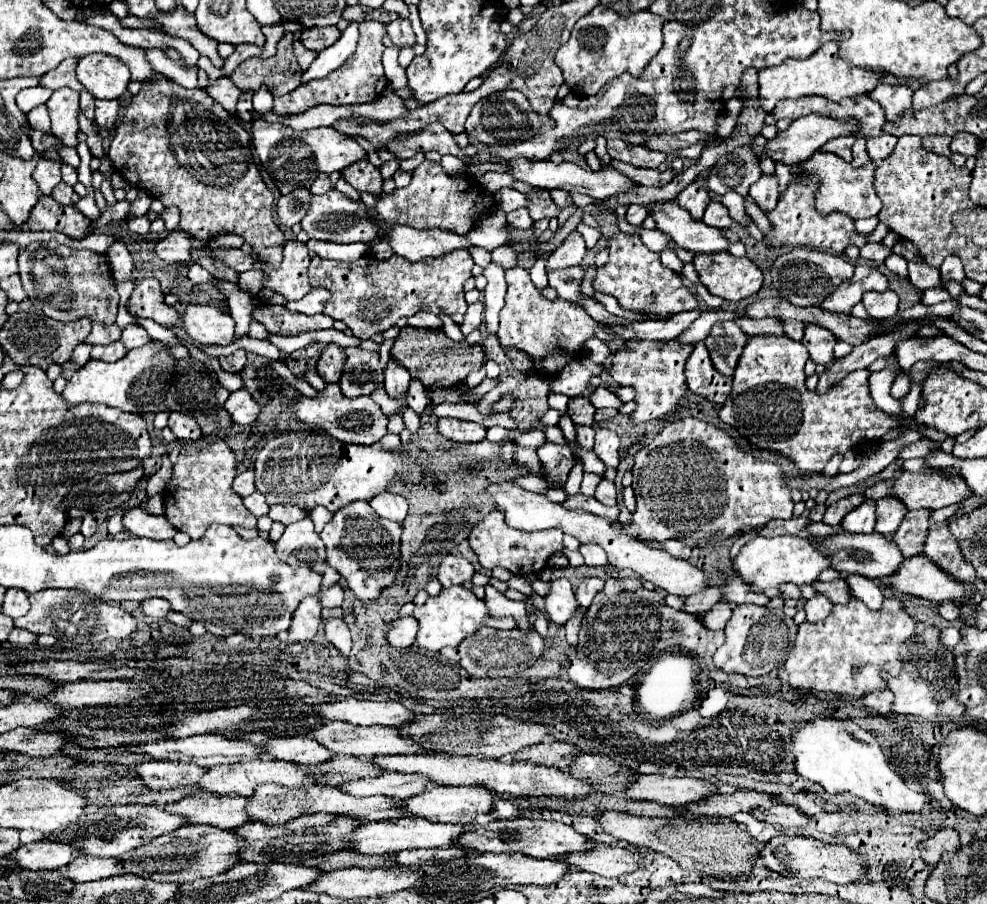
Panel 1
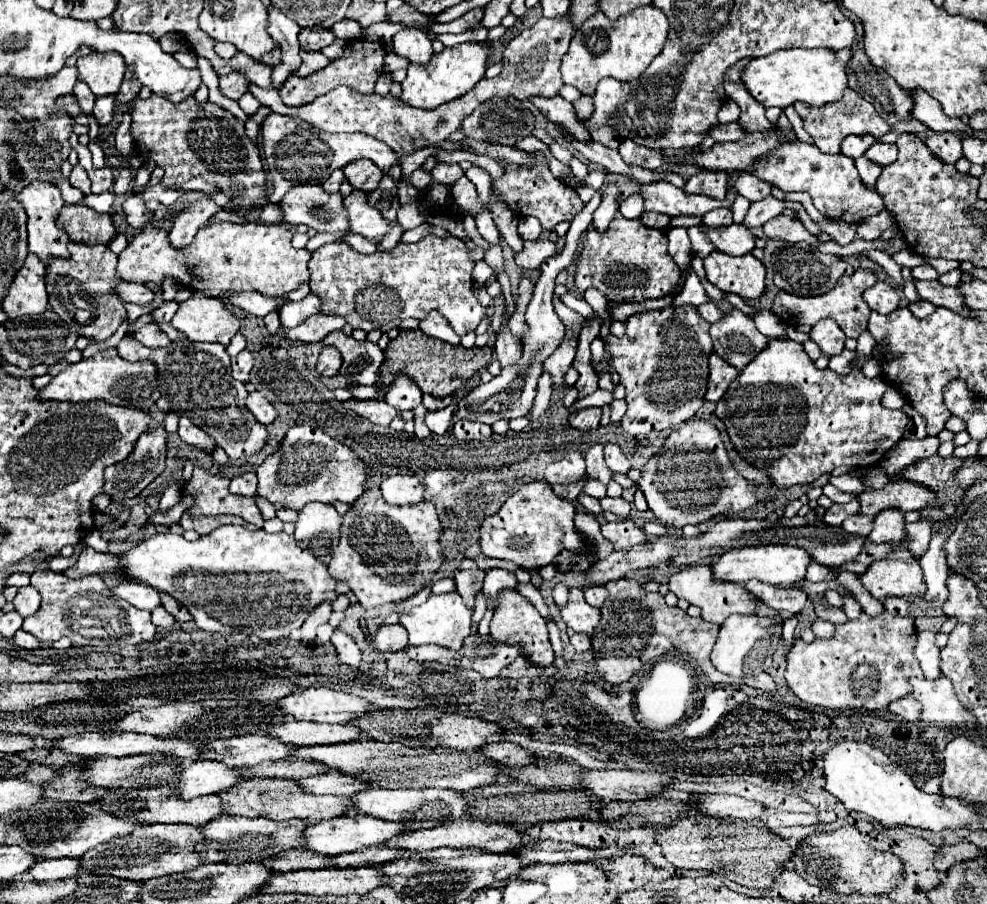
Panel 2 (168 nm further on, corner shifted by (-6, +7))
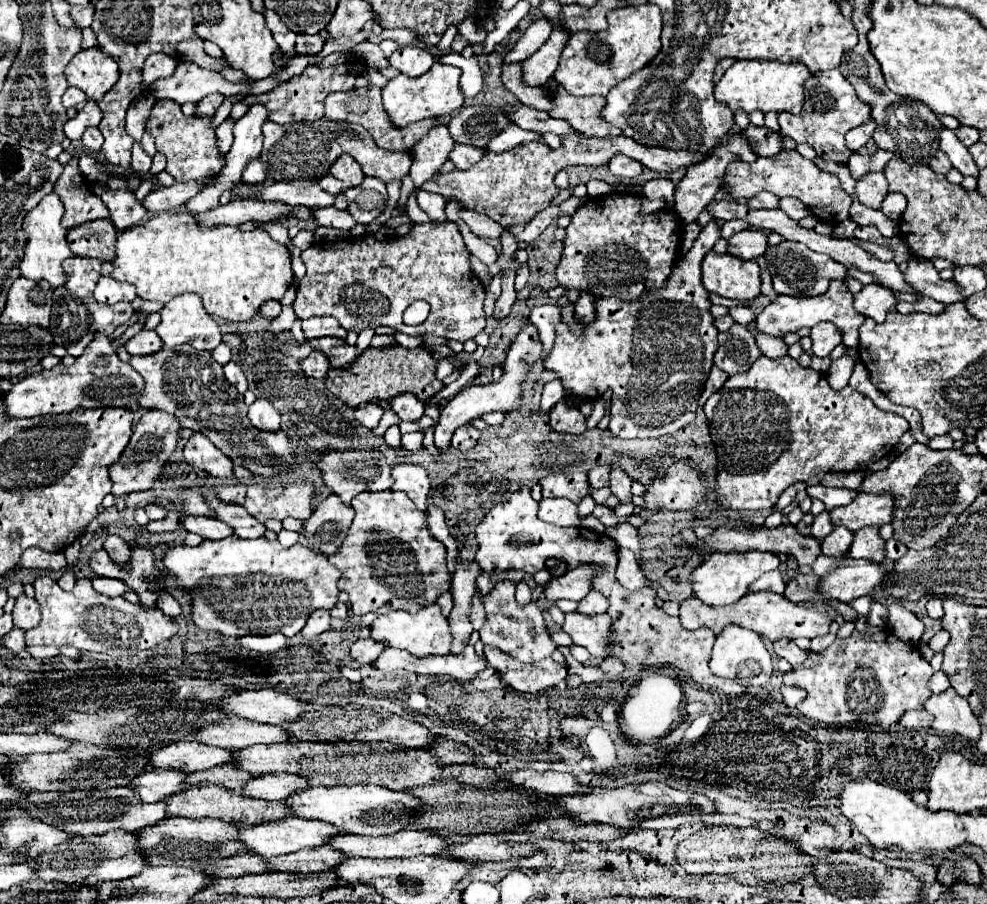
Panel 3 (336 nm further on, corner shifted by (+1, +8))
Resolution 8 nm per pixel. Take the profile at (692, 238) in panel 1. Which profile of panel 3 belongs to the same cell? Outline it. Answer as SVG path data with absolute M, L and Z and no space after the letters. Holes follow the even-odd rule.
M755 229L735 233L731 239L727 239L727 243L727 253L739 259L755 259L757 255L763 255L767 249L767 237Z

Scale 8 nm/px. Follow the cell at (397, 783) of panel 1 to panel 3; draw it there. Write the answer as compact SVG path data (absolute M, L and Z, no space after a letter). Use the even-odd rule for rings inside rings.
M261 775L257 779L251 779L241 791L249 797L269 799L269 801L287 801L295 791L305 791L311 787L307 779L301 775Z

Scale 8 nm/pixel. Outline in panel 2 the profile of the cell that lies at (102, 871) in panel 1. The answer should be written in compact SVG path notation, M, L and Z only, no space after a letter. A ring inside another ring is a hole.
M58 858L58 860L42 860L30 868L30 876L34 882L54 882L64 880L68 876L76 876L80 872L78 858Z

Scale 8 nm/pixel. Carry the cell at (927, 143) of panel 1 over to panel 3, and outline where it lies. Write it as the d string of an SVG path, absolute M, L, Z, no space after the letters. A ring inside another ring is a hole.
M937 151L931 159L929 159L929 167L933 171L939 171L939 173L947 173L951 169L951 163L947 159L947 155L943 151Z

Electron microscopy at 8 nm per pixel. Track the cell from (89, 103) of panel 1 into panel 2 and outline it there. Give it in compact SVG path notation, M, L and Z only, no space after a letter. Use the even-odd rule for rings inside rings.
M78 80L76 82L76 86L74 86L74 98L78 100L78 106L80 106L80 110L84 112L84 114L90 114L92 112L92 106L94 106L94 100L96 100L96 96L90 92L90 88L86 86L86 82L82 82L82 80Z

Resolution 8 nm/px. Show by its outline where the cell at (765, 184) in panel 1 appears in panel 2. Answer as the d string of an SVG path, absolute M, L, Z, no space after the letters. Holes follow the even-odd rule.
M768 196L768 198L764 198L764 200L760 200L760 202L754 202L754 204L750 206L750 210L748 210L748 214L746 214L746 218L744 218L742 224L744 224L746 228L762 226L764 222L768 222L768 220L772 220L774 216L782 214L784 208L790 208L790 204L780 202L780 200L772 198L772 196Z

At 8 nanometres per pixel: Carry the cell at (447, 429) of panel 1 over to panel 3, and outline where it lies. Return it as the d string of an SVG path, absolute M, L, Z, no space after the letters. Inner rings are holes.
M471 423L461 425L461 427L457 427L457 429L455 429L455 435L453 435L453 439L451 439L451 445L453 445L455 449L467 451L467 449L475 447L475 443L477 443L479 435L481 435L481 431L479 431L477 427L473 427Z

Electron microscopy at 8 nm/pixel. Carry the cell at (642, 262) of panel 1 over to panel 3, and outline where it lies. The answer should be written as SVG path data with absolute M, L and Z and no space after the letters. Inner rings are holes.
M605 195L589 199L571 219L565 237L565 249L561 263L557 265L557 281L565 287L565 293L557 299L559 307L571 304L567 291L581 289L593 297L617 297L625 301L635 301L651 289L659 289L671 275L675 259L681 249L681 225L673 211L657 211L651 215L639 213L639 199L633 195Z

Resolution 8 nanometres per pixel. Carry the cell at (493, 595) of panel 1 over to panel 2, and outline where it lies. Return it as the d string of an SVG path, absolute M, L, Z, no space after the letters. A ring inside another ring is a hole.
M510 590L500 592L500 606L494 610L490 622L490 636L498 644L522 644L522 656L526 656L526 660L532 666L540 666L540 668L554 666L554 650L548 640L546 622L542 620L538 610L518 592L510 592Z

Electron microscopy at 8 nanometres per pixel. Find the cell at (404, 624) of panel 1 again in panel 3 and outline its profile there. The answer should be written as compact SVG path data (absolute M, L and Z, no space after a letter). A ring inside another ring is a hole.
M371 637L359 639L359 641L355 641L355 643L351 645L351 657L353 657L357 663L361 663L361 665L373 663L373 661L383 653L385 647L387 647L385 641L375 641L375 639L371 639Z

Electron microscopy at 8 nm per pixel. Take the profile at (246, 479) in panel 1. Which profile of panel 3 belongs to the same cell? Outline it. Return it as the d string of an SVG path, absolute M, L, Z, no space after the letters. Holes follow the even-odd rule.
M237 483L237 485L227 485L227 487L221 487L217 491L217 497L225 503L243 503L245 499L245 485Z

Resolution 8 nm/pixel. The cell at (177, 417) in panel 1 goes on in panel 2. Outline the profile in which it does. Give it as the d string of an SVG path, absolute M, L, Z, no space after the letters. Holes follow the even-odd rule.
M186 416L180 418L178 434L180 434L180 438L182 438L186 444L190 444L190 446L194 446L194 448L198 448L198 450L204 450L206 454L212 454L214 448L216 448L214 438L208 436L206 432L202 432L200 428L196 428Z

